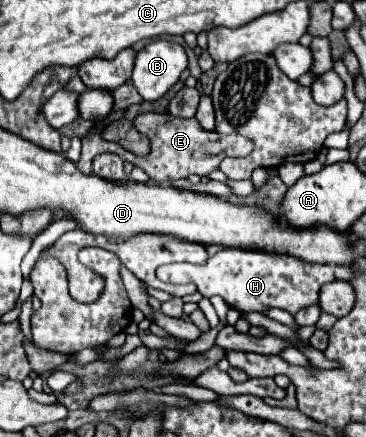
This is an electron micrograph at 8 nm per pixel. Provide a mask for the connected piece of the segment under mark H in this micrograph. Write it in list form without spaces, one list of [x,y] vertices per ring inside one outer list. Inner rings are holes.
[[[222,249],[212,255],[202,265],[192,263],[170,263],[162,265],[156,271],[160,281],[166,283],[194,283],[204,297],[220,295],[230,307],[240,313],[258,311],[266,313],[268,309],[284,309],[296,315],[300,309],[316,305],[318,293],[324,283],[334,281],[334,271],[328,265],[318,265],[318,269],[310,269],[304,263],[298,263],[292,257],[268,255],[268,253],[252,253],[240,249]]]

